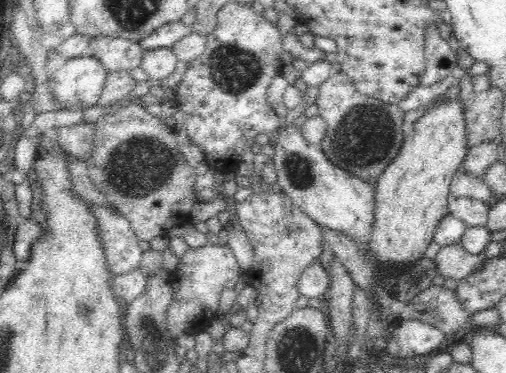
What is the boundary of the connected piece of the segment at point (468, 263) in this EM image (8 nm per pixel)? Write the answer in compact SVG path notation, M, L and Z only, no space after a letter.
M454 243L441 248L435 261L439 275L461 280L472 273L475 265L482 261L482 257L478 254L468 254L461 243Z

